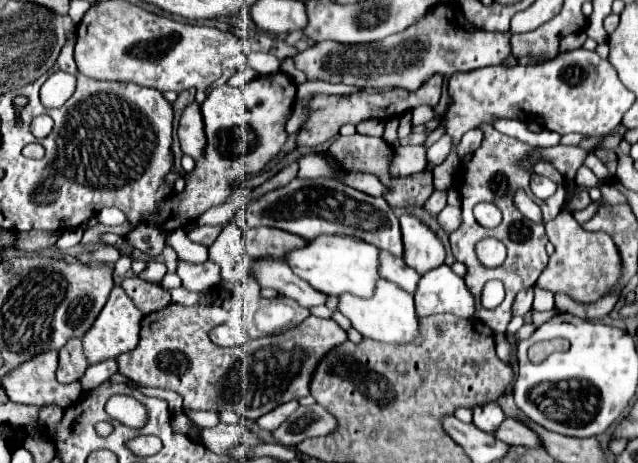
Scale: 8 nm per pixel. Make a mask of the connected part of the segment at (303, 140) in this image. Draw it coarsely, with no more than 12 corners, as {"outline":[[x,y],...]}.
{"outline":[[443,76],[417,92],[391,88],[351,96],[319,94],[297,146],[321,146],[343,124],[401,118],[435,108]]}

